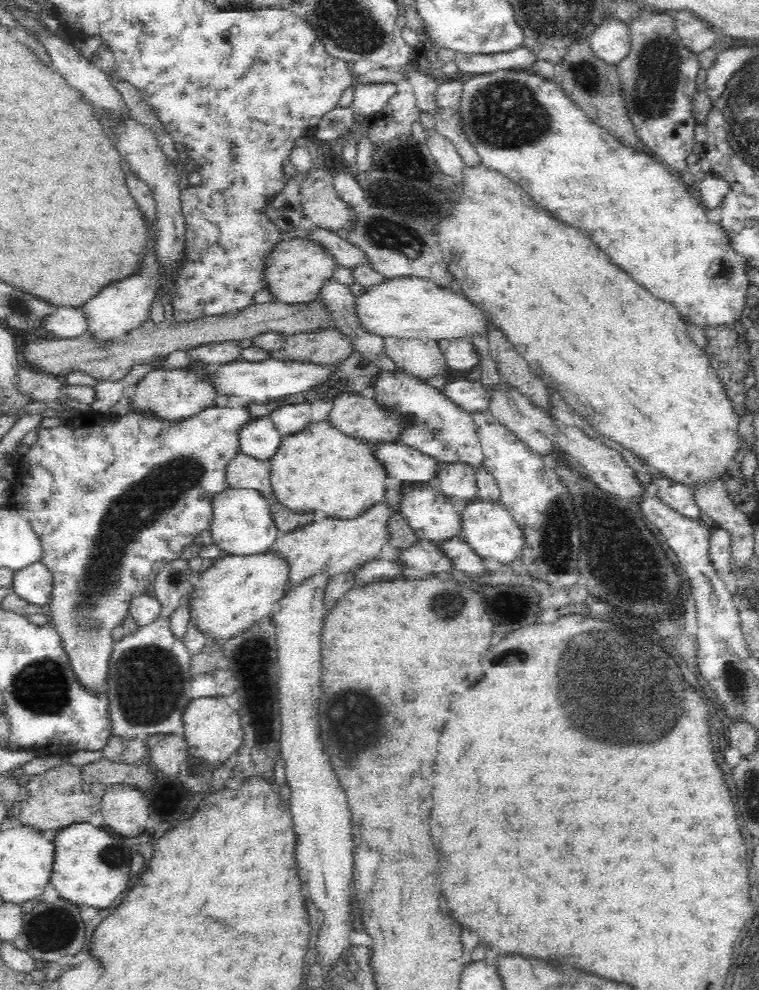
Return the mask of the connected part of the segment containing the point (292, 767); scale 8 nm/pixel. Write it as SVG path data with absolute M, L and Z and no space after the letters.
M316 573L305 578L299 585L288 588L278 602L279 609L271 614L280 668L277 680L281 712L280 748L290 790L288 808L291 829L295 834L296 862L298 867L308 871L310 898L325 919L317 941L317 953L322 956L319 964L324 972L353 945L349 936L354 930L351 914L354 854L351 814L344 791L337 783L317 735L320 640L323 618L327 613L326 588L330 578L328 573Z

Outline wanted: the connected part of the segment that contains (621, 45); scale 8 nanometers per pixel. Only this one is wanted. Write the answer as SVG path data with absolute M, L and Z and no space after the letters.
M620 19L599 22L588 39L595 56L607 64L618 64L631 49L630 28Z

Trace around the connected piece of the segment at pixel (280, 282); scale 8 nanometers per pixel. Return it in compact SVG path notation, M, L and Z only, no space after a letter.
M308 237L280 241L266 261L266 281L270 285L268 289L274 296L273 300L286 304L302 304L318 299L324 284L335 280L334 272L339 266L336 257L320 241Z

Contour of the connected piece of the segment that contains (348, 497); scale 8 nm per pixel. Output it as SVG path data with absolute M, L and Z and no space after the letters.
M330 419L315 422L302 432L284 437L278 450L268 462L270 480L275 499L280 500L292 511L323 511L328 517L352 519L368 510L373 504L386 501L386 469L376 457L374 446L355 436L348 436L337 430Z

